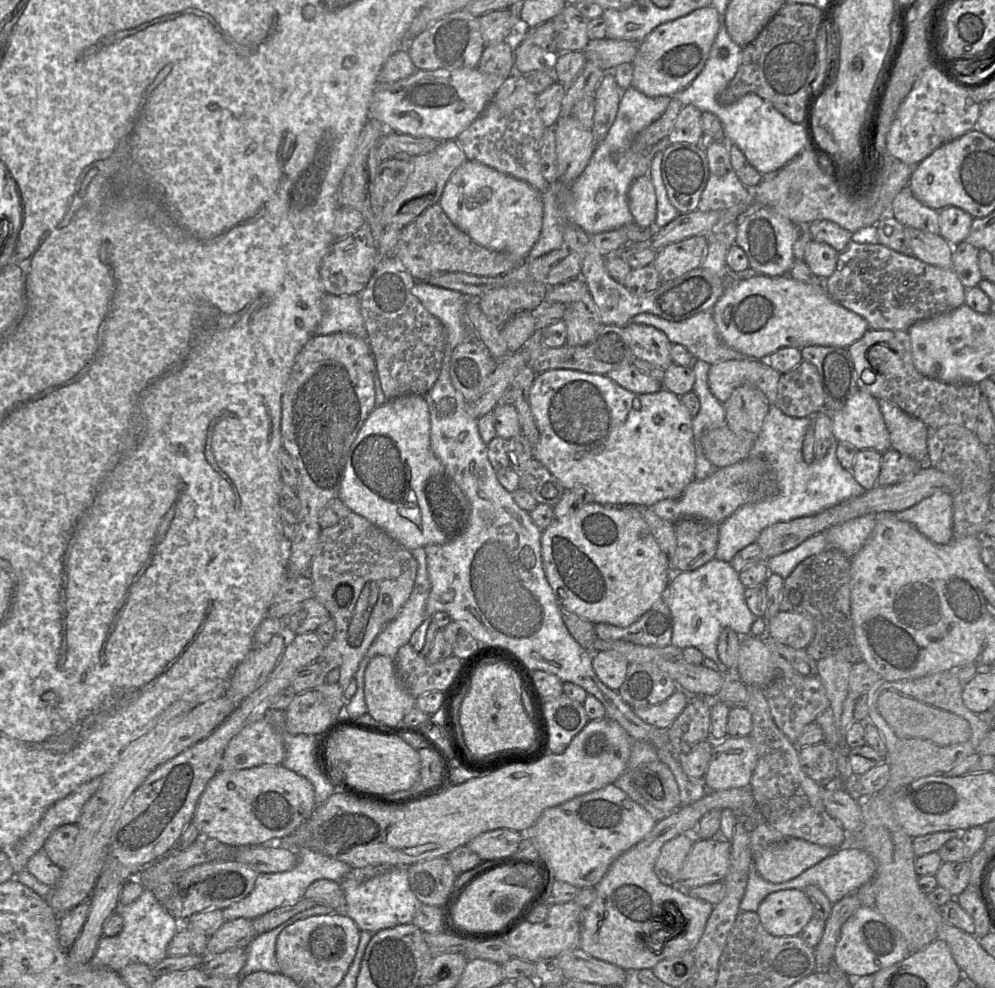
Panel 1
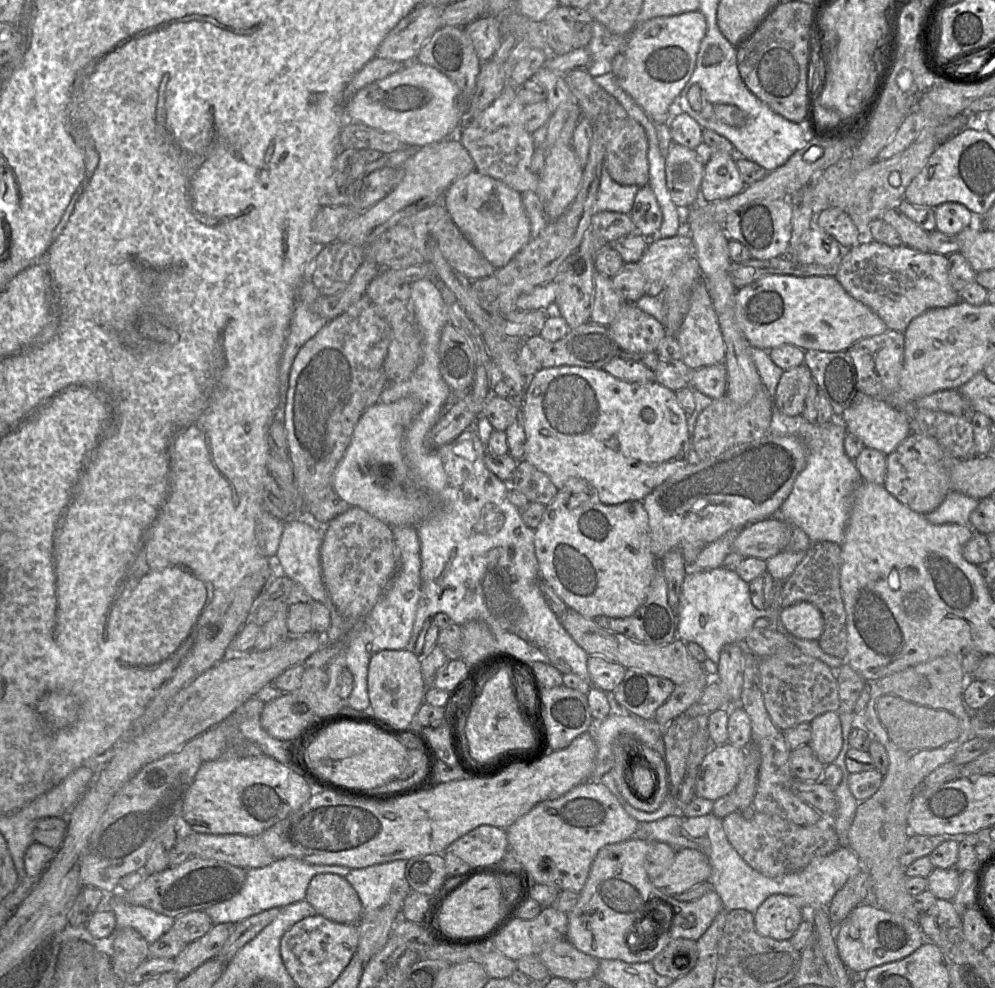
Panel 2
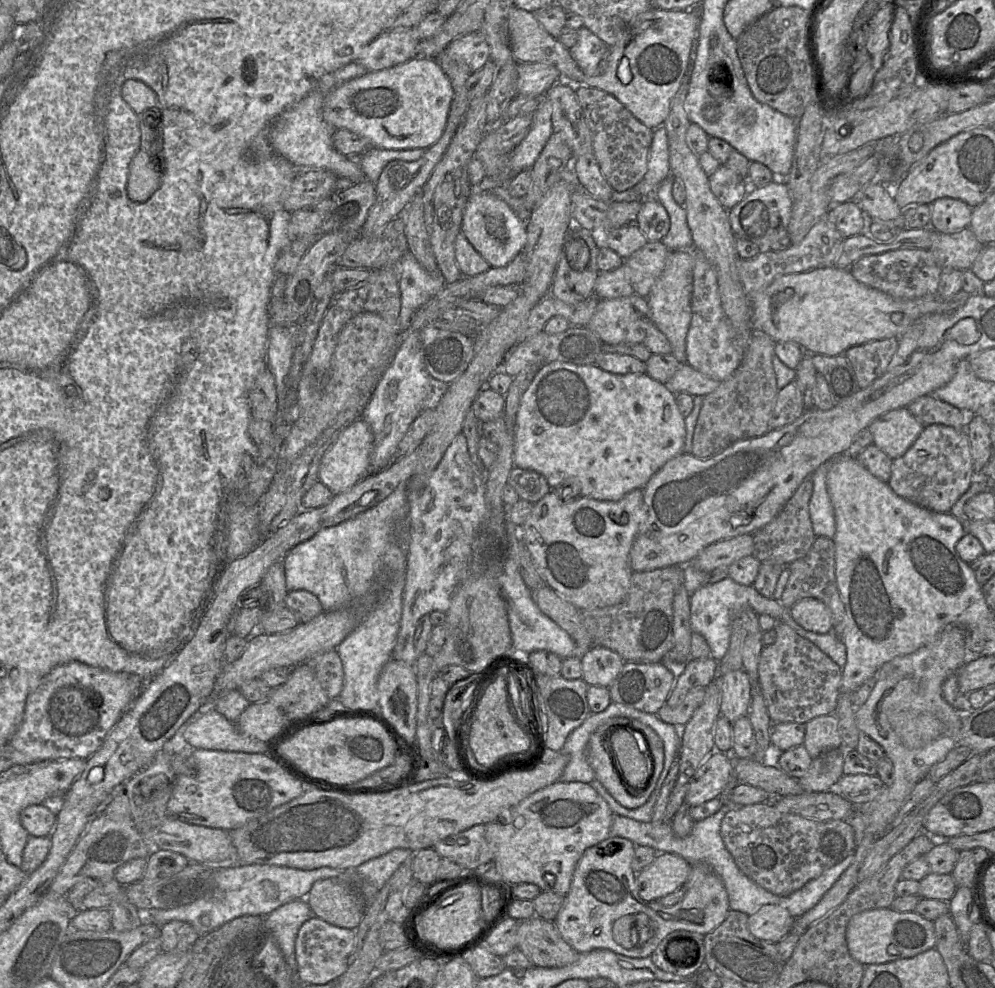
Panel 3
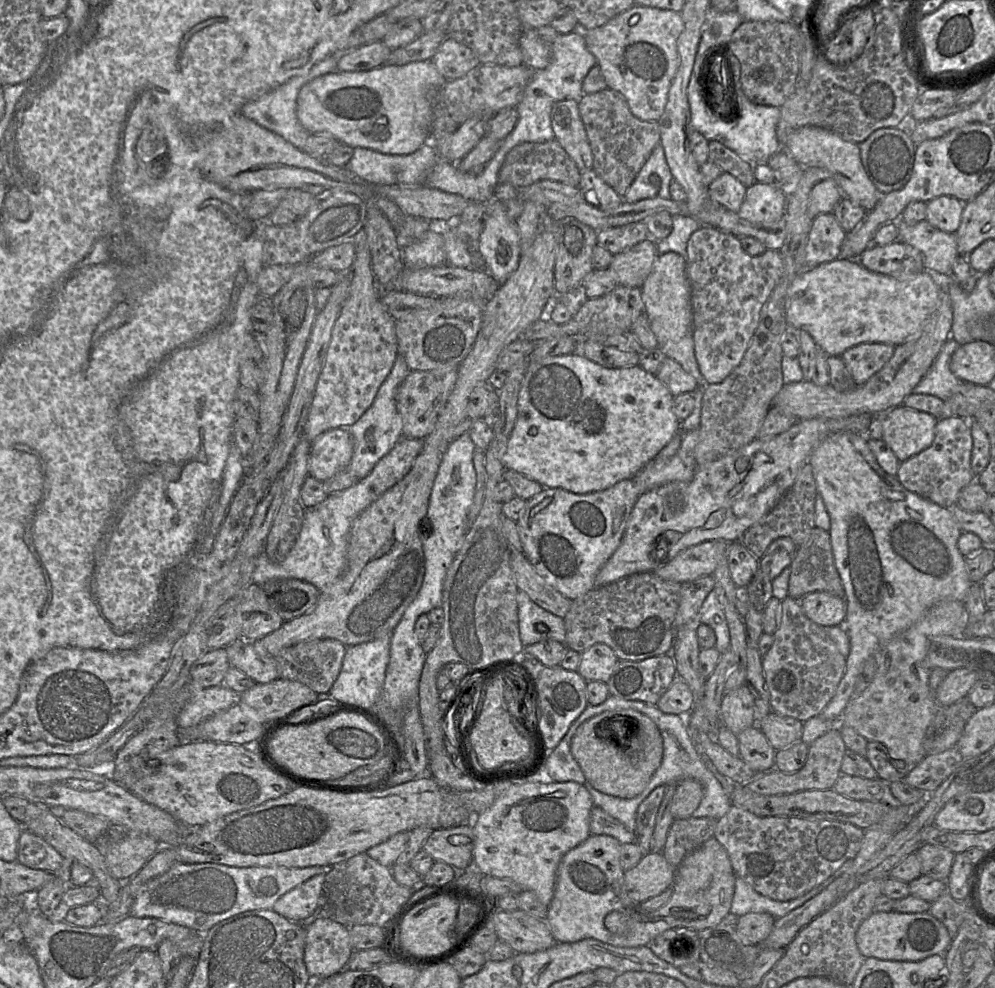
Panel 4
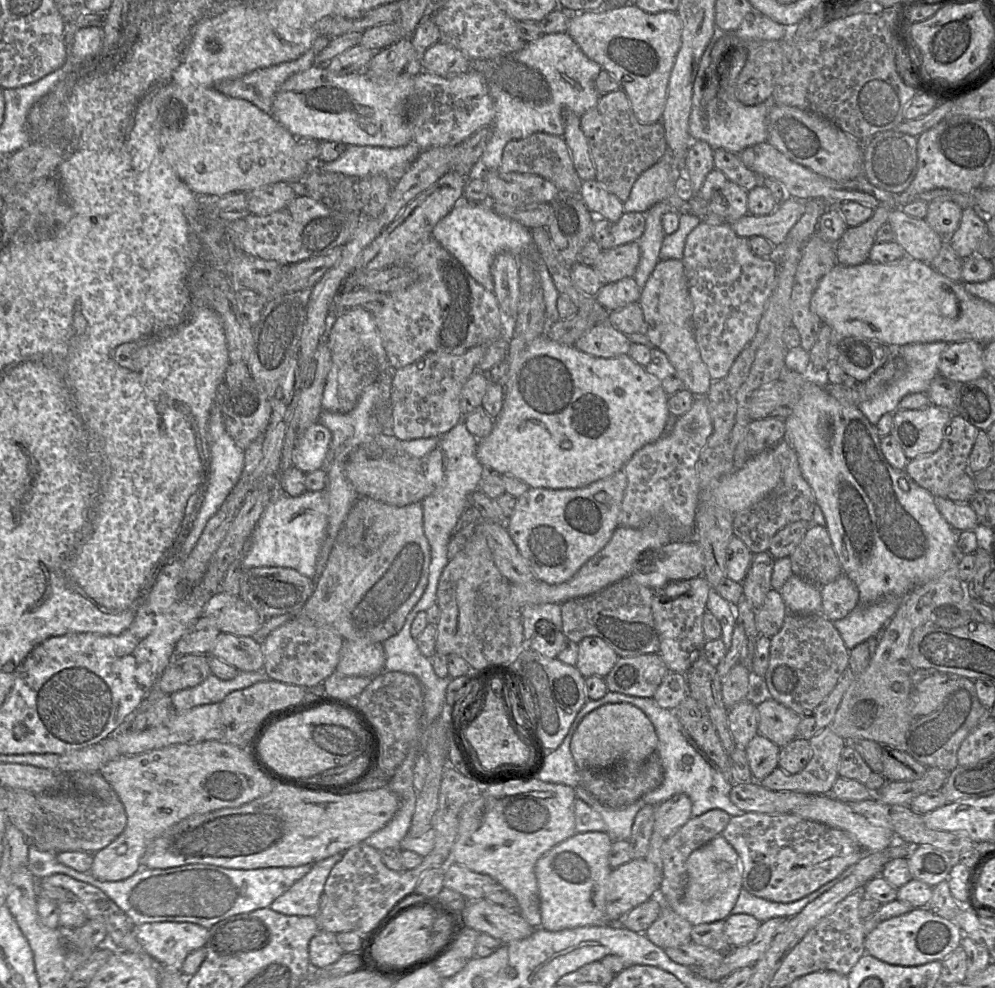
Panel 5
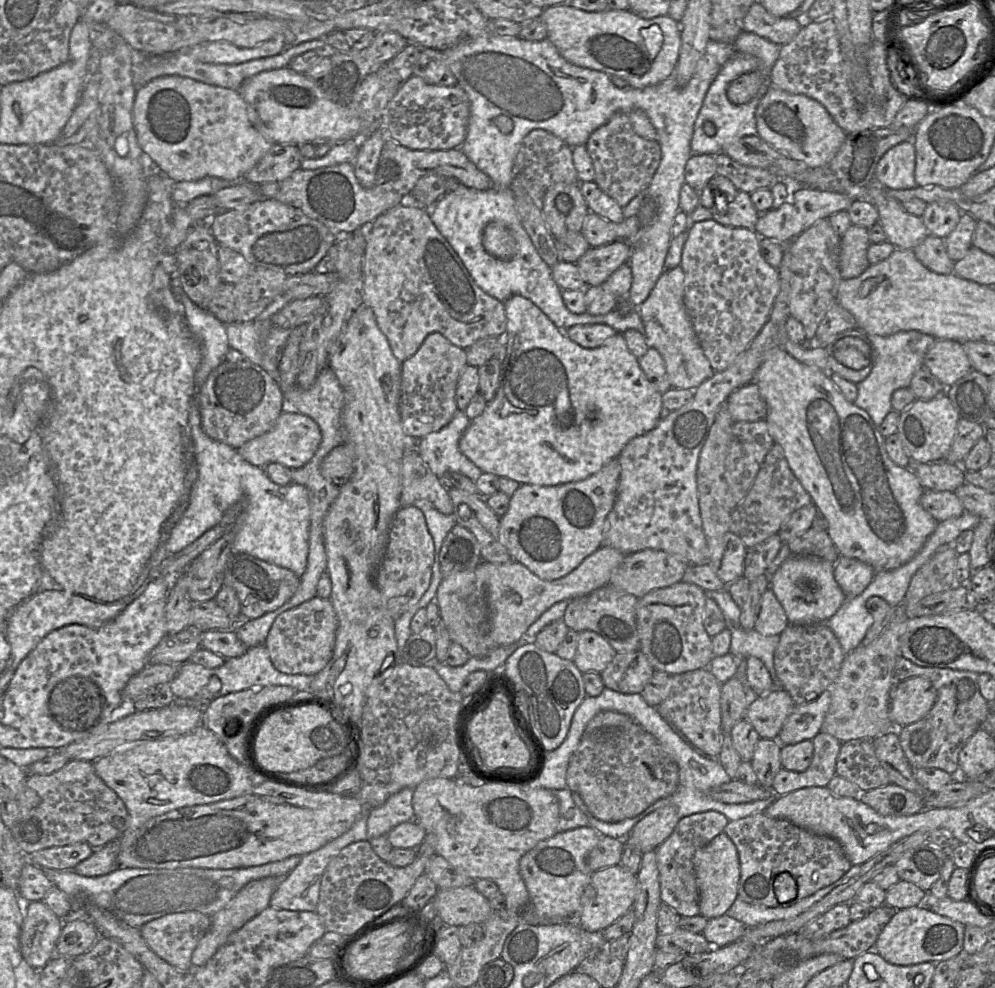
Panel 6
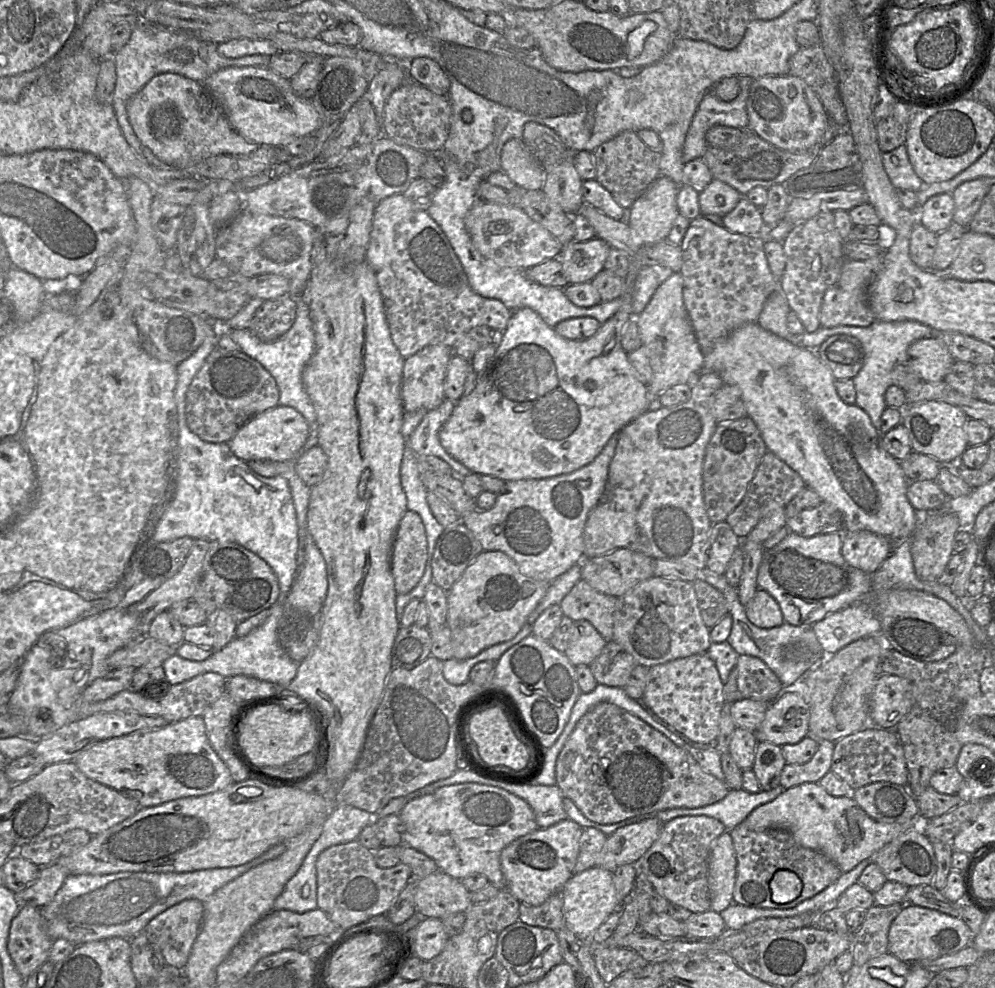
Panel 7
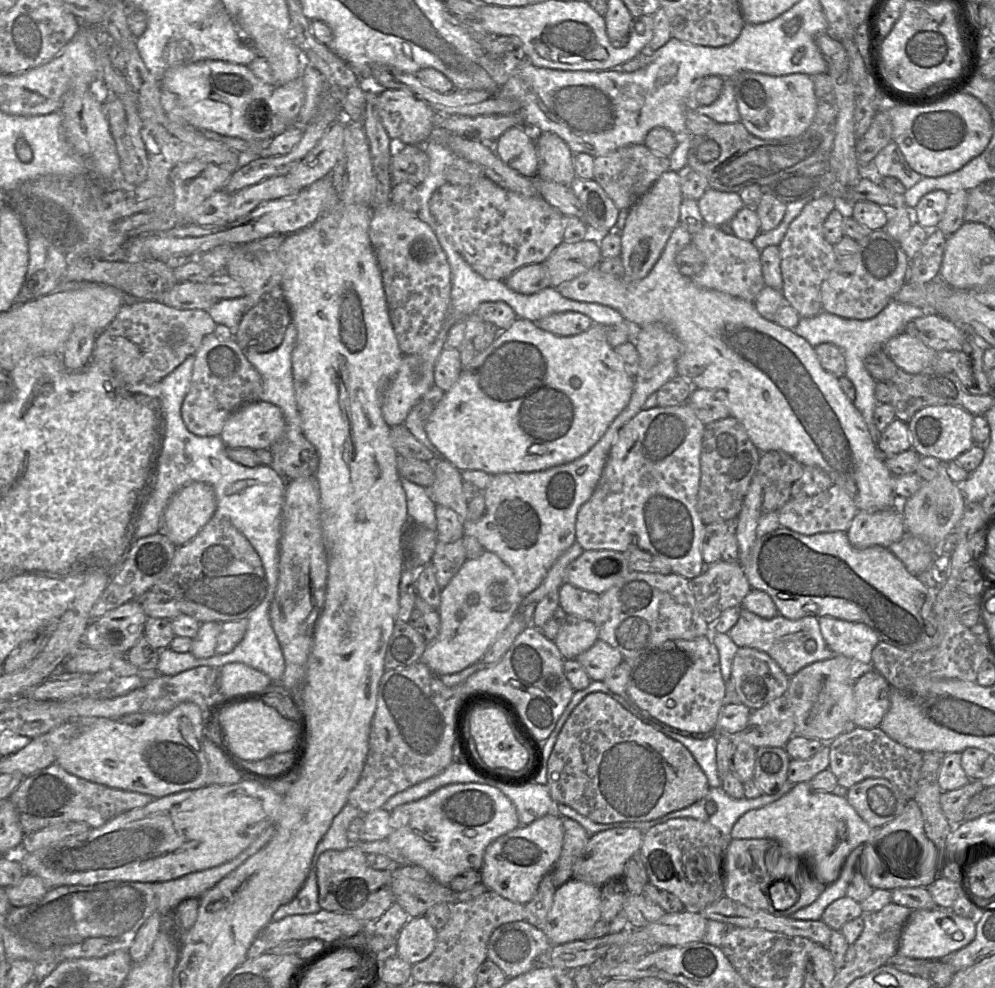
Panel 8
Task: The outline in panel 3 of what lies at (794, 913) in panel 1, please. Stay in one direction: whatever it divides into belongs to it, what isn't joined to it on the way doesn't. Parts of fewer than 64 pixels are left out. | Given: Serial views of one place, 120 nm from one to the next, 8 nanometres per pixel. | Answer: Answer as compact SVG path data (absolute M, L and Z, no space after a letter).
M767 904L748 917L748 929L760 940L778 943L791 932L794 920L787 909Z

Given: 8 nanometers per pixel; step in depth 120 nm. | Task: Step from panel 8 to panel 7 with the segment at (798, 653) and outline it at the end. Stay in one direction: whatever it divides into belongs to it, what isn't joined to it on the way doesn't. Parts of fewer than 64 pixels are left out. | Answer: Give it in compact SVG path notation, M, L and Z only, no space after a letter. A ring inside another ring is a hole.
M705 568L702 571L699 570L699 579L721 591L728 602L728 614L731 615L733 623L731 633L726 641L739 655L749 655L761 659L776 674L783 687L795 683L801 675L816 667L828 656L819 643L811 625L795 626L784 622L777 627L759 628L748 619L746 606L740 603L737 588L730 586L724 575L716 574ZM798 641L804 642L812 652L809 661L794 662L785 657L784 648Z

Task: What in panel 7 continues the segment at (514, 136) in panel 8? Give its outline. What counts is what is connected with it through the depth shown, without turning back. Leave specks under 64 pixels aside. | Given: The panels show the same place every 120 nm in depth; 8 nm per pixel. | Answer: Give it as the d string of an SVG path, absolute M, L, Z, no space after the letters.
M522 139L508 140L501 151L501 170L518 186L541 190L545 170L540 166Z

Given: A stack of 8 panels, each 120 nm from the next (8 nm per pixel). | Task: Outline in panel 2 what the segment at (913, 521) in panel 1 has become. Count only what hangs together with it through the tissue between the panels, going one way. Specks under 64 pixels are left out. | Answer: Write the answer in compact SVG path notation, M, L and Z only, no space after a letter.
M950 491L935 510L924 516L928 522L934 525L969 526L969 515L977 507L978 502L962 493Z

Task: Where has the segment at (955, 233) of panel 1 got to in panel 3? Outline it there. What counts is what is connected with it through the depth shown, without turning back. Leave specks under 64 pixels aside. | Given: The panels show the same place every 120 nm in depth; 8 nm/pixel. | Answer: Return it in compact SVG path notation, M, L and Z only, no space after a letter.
M939 198L930 204L930 227L940 233L952 234L967 228L971 221L972 208L954 198Z

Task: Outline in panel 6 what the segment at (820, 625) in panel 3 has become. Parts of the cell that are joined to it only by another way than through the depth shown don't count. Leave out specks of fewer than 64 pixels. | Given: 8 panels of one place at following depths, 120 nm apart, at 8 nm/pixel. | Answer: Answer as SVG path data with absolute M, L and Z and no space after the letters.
M839 556L834 566L834 578L846 599L863 592L875 576L873 568L855 558Z

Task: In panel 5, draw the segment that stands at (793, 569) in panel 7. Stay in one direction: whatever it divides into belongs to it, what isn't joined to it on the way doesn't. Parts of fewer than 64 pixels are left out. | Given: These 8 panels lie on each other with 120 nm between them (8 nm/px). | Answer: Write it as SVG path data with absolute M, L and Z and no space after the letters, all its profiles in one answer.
M797 575L785 582L778 591L788 609L794 614L821 614L822 597L820 587L803 580Z

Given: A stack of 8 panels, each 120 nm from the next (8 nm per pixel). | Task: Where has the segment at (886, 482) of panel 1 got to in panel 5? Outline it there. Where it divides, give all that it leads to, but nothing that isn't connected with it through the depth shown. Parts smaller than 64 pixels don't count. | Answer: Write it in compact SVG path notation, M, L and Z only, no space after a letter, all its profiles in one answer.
M952 414L940 447L933 453L909 460L905 472L934 497L945 497L950 485L968 471L968 457L979 430L964 418Z

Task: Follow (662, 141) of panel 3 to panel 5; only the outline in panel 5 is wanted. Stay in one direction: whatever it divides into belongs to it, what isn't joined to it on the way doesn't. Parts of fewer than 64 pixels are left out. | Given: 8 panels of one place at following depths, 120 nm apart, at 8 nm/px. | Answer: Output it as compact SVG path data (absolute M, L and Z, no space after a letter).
M668 150L653 166L645 170L634 182L627 200L623 203L623 212L645 213L656 203L673 197L675 182L683 173L675 170L671 164L672 153Z

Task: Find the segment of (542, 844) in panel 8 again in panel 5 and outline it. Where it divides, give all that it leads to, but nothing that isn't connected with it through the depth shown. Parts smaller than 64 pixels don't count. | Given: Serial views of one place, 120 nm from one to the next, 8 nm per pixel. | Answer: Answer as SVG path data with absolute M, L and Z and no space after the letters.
M607 832L576 833L545 853L535 864L541 928L558 932L585 926L614 925L606 917L606 893L612 871L608 863L613 839Z

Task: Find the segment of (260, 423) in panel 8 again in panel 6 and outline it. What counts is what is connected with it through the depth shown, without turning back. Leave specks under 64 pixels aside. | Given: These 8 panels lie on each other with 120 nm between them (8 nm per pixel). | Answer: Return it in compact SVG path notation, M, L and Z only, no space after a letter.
M286 408L282 410L274 426L269 431L247 441L237 451L247 462L256 467L278 463L290 469L299 469L312 459L321 439L320 428L310 417L292 408Z

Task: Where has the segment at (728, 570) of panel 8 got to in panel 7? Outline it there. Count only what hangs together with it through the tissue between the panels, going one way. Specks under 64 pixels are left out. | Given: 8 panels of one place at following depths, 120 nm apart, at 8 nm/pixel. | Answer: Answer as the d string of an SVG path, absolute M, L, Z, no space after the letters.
M702 579L693 582L701 617L711 630L728 614L728 602L724 594Z

